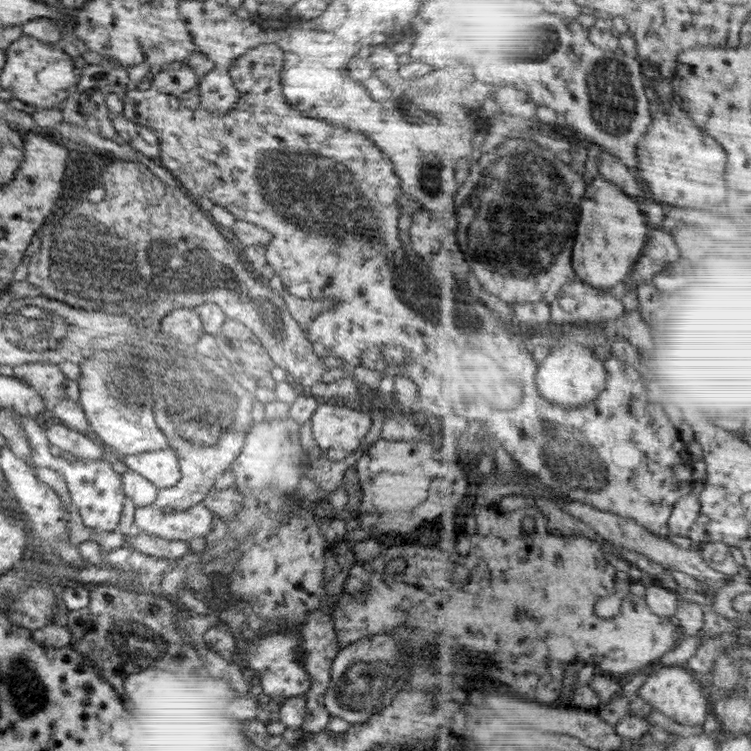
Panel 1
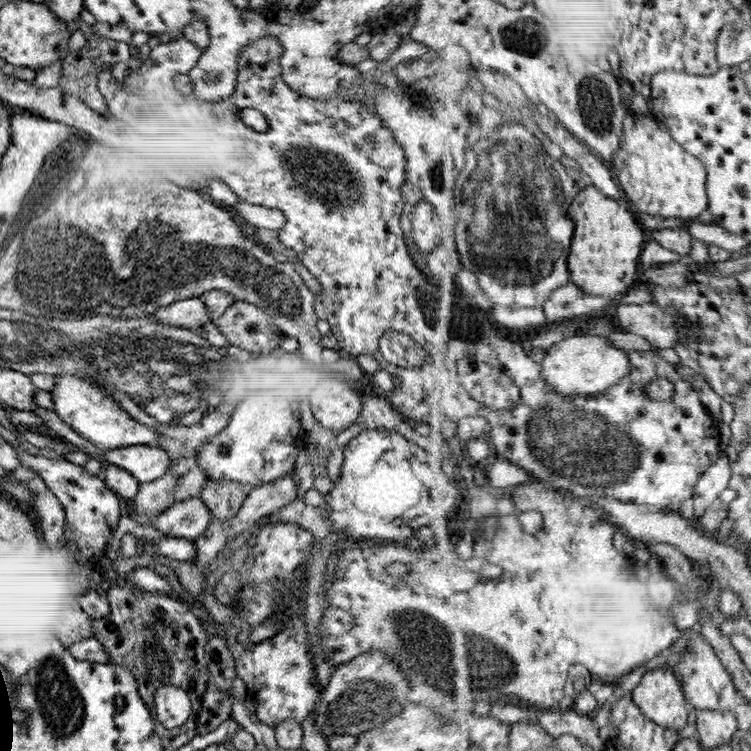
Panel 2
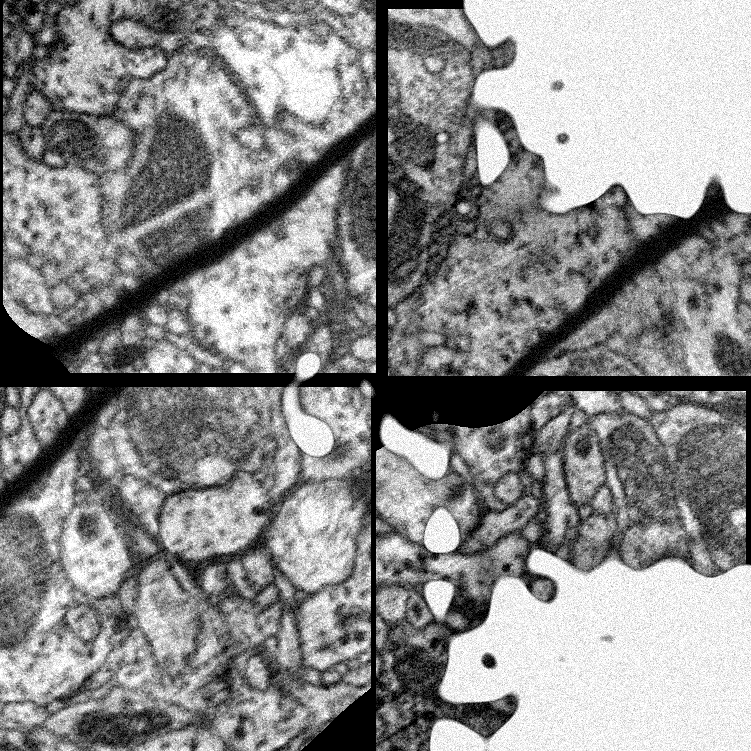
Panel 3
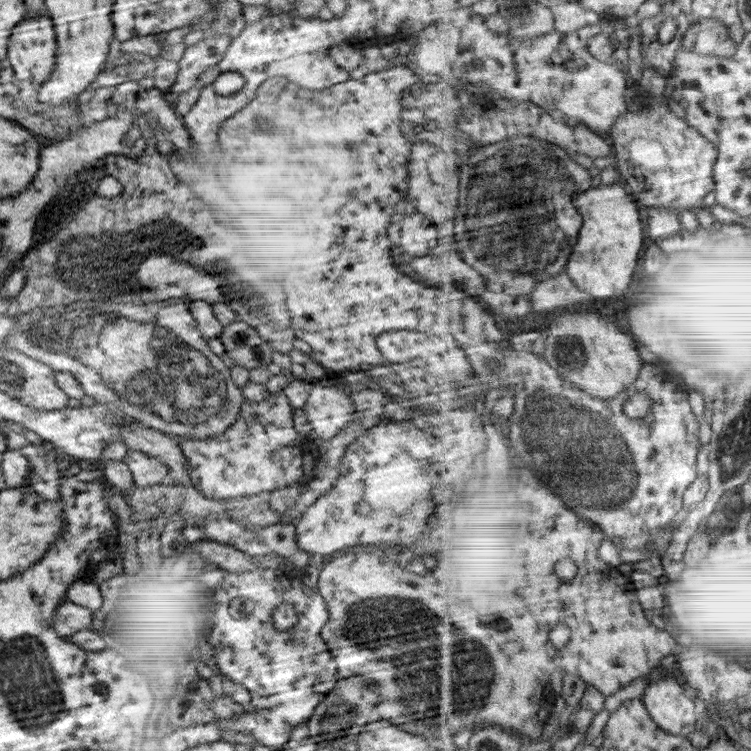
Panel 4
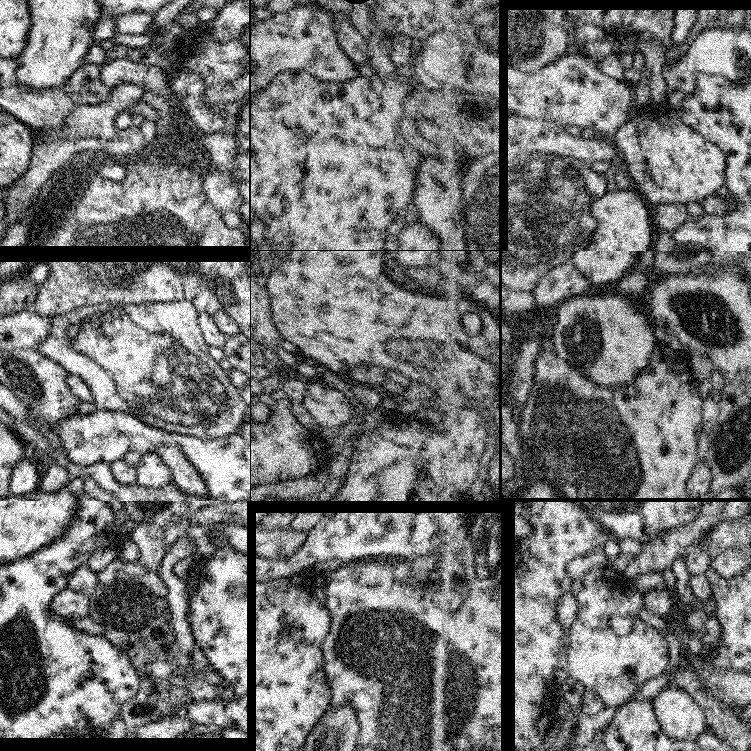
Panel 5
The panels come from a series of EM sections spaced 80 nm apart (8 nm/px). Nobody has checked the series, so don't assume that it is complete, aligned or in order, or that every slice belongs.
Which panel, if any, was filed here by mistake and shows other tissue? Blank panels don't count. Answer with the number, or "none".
none

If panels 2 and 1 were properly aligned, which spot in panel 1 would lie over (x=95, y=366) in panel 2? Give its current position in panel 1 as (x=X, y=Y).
(x=126, y=362)

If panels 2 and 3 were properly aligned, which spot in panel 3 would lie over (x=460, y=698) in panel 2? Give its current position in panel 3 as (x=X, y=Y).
(x=137, y=228)

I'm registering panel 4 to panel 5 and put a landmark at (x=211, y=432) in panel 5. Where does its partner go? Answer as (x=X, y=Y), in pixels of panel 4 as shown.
(x=203, y=428)

